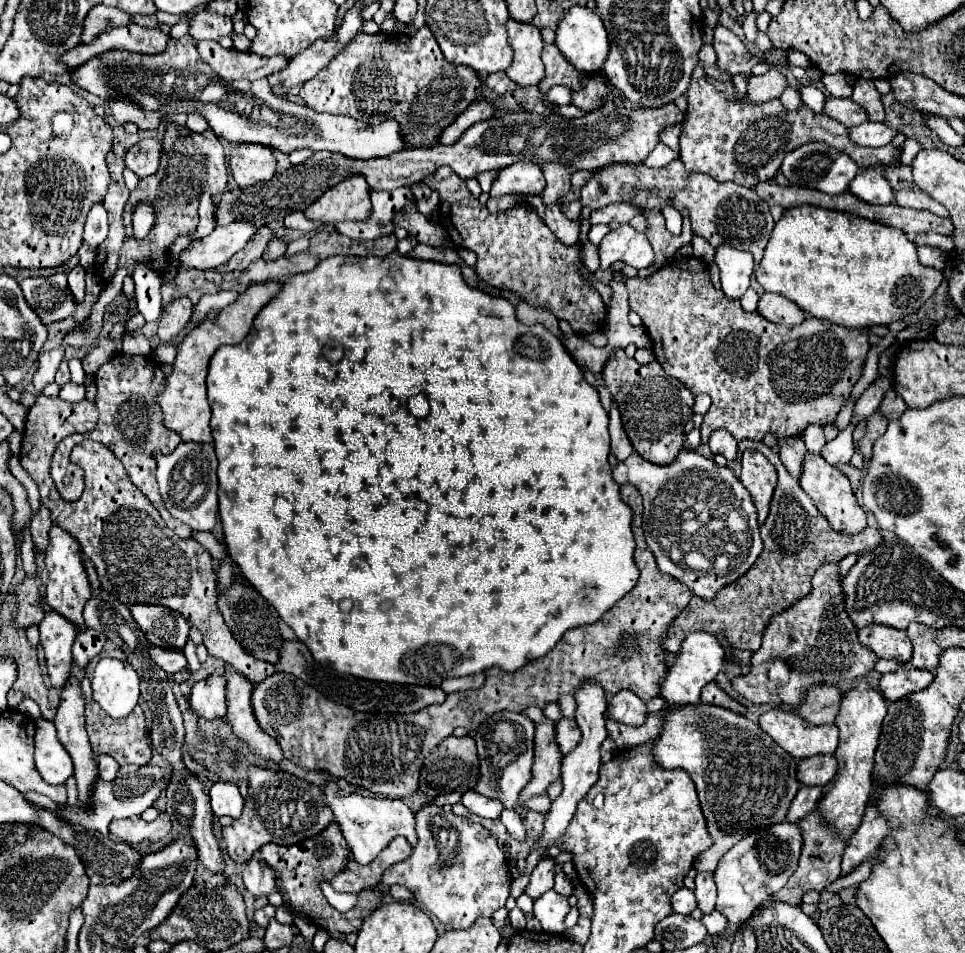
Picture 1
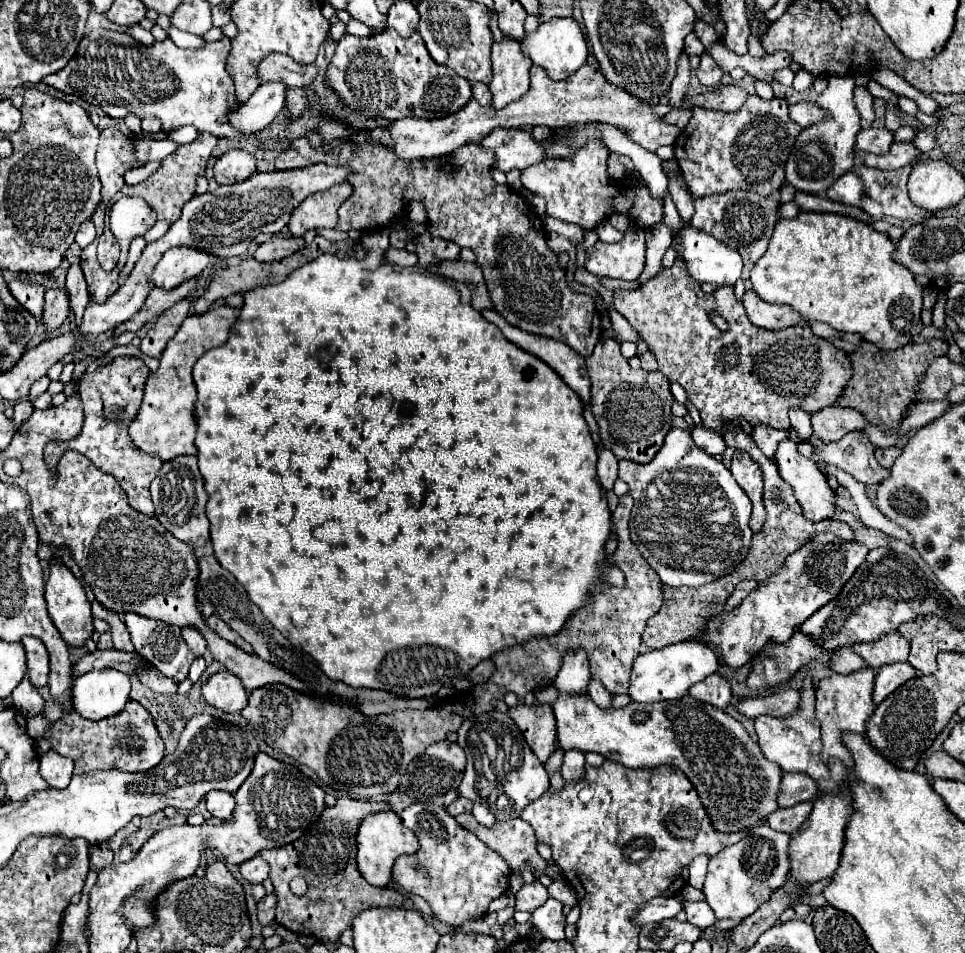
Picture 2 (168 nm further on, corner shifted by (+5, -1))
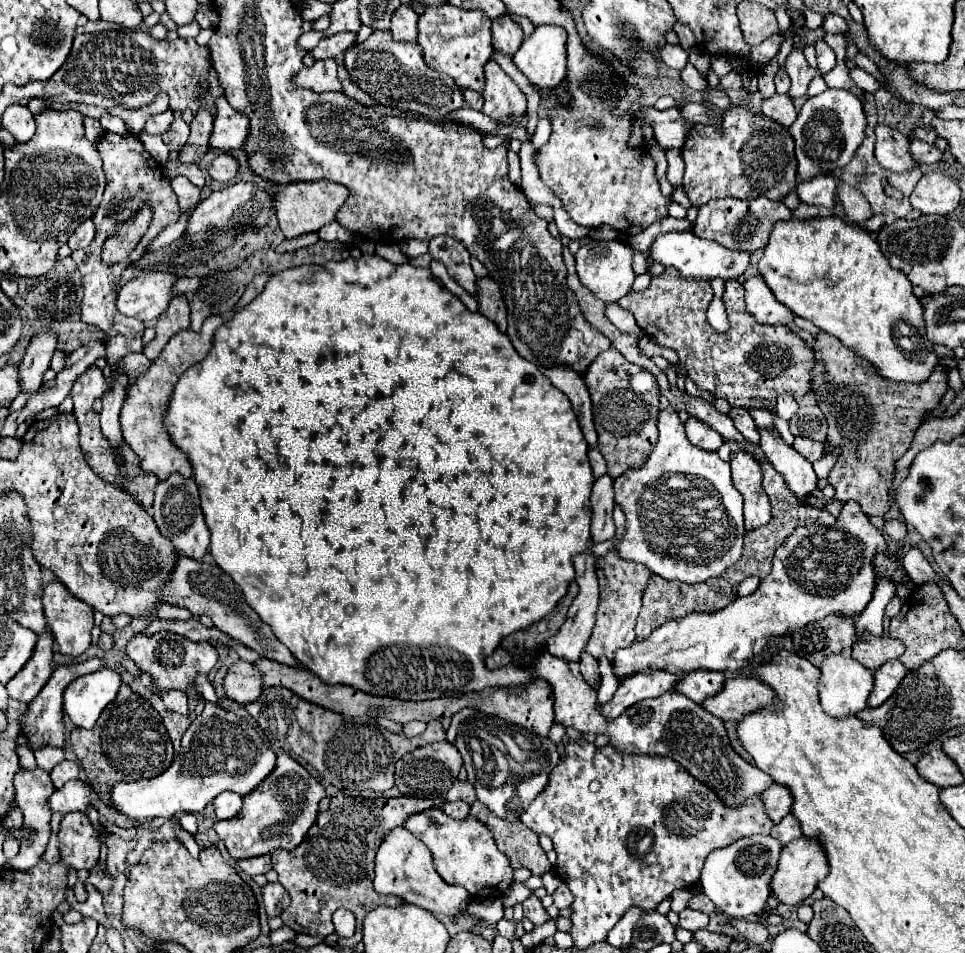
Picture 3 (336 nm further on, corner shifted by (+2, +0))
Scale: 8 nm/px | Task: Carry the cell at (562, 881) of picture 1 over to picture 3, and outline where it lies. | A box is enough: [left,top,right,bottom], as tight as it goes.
[553,884,573,910]

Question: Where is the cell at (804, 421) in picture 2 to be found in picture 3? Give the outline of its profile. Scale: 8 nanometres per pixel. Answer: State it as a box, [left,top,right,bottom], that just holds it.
[777,396,799,420]

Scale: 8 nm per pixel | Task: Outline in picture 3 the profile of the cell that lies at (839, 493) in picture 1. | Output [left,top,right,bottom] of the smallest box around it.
[759,428,819,498]

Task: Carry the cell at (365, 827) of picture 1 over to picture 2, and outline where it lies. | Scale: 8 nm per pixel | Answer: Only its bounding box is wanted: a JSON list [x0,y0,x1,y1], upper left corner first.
[358,811,420,887]

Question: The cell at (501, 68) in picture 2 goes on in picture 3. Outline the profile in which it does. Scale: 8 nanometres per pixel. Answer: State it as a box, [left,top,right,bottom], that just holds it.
[483,60,527,124]

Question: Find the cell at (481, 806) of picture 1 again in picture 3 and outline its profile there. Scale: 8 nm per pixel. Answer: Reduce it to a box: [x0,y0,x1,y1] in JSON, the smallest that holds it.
[443,800,471,818]

